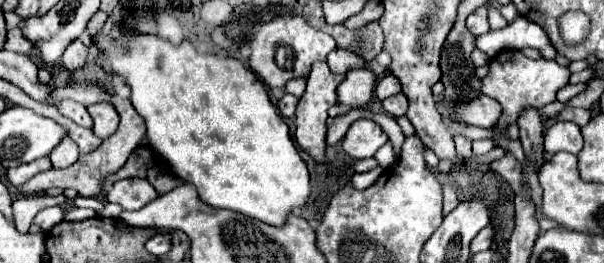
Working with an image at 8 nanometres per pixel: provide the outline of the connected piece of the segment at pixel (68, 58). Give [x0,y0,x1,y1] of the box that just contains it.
[63,39,87,71]

